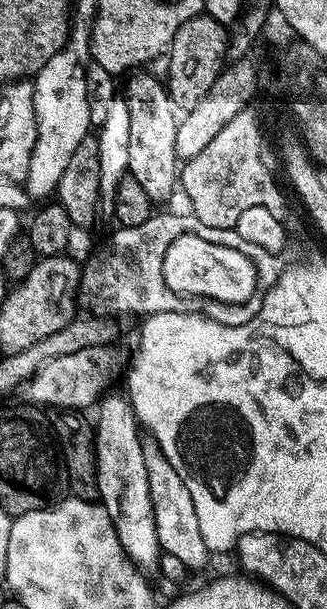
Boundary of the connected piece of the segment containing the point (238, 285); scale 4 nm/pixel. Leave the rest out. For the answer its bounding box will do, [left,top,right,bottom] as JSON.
[163,232,255,304]

